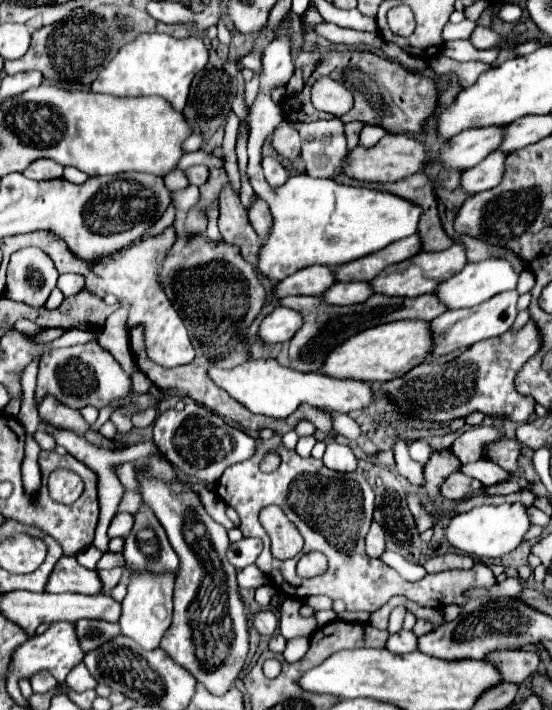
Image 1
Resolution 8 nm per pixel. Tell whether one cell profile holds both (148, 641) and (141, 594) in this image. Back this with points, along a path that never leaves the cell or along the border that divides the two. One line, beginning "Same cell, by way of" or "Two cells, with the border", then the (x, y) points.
Same cell, by way of (140, 618)

